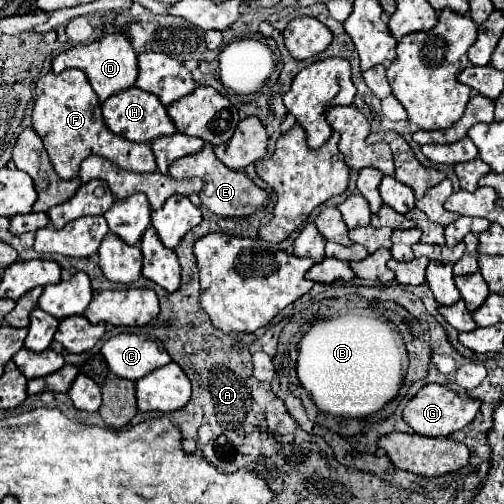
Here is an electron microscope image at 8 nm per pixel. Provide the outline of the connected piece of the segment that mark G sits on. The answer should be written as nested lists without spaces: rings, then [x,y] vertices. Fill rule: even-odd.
[[[425,384],[415,398],[411,398],[403,410],[403,420],[417,432],[423,436],[433,436],[433,438],[443,438],[449,436],[457,430],[461,430],[463,426],[467,426],[479,412],[481,402],[477,398],[471,396],[459,396],[457,392],[453,392],[447,386],[441,384]]]

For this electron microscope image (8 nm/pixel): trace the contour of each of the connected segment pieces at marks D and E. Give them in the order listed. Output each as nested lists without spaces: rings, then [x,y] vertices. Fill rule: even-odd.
[[[107,34],[101,40],[95,40],[85,46],[75,46],[67,52],[61,52],[57,58],[53,58],[53,72],[59,74],[67,68],[79,68],[87,74],[95,94],[99,96],[99,102],[107,100],[115,92],[121,92],[125,88],[135,86],[137,80],[137,54],[129,40],[123,34]]]
[[[205,144],[205,148],[197,154],[191,156],[183,156],[181,160],[175,160],[169,166],[169,175],[175,179],[185,179],[198,177],[205,182],[203,190],[199,192],[203,206],[207,206],[211,212],[219,214],[219,216],[249,216],[253,212],[257,212],[259,208],[265,206],[265,202],[269,200],[269,194],[265,190],[261,190],[259,186],[255,186],[245,172],[237,172],[227,168],[213,152],[211,144]]]

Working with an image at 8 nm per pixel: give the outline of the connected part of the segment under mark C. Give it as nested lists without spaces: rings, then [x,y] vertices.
[[[121,332],[109,338],[103,344],[101,354],[115,376],[133,382],[171,362],[169,352],[159,342],[145,334],[131,332]]]

